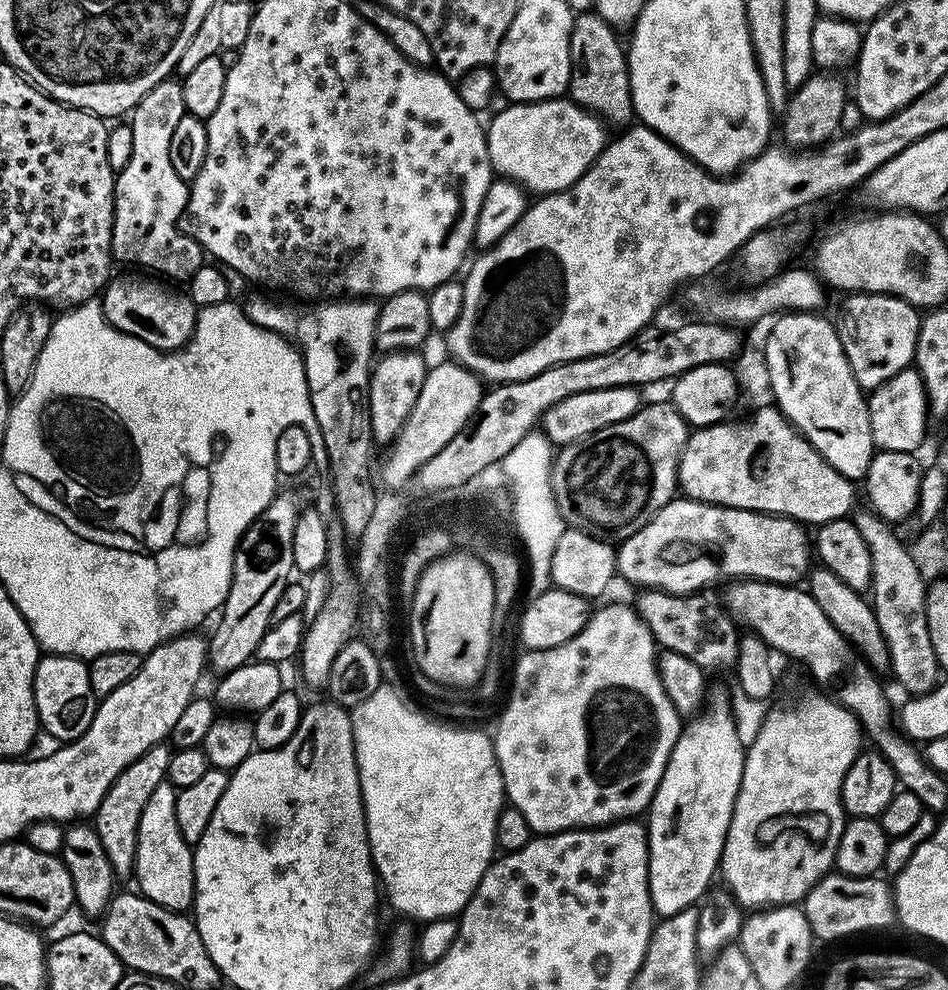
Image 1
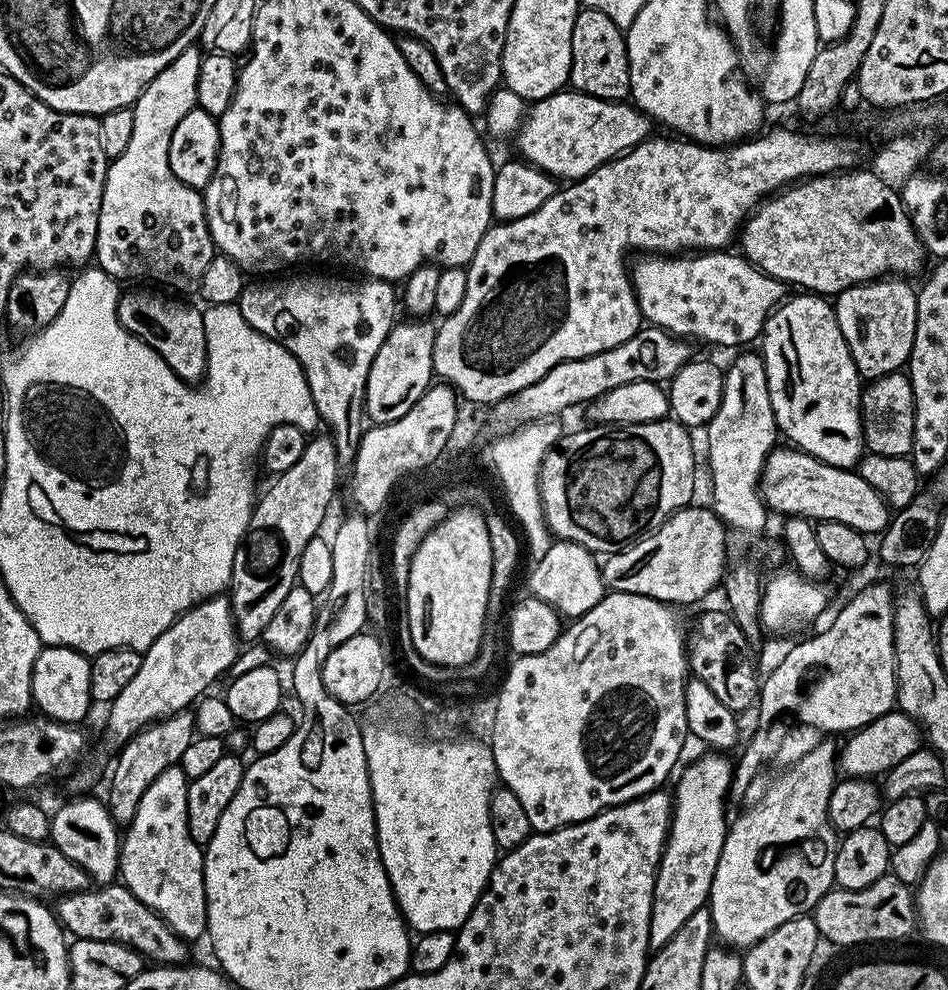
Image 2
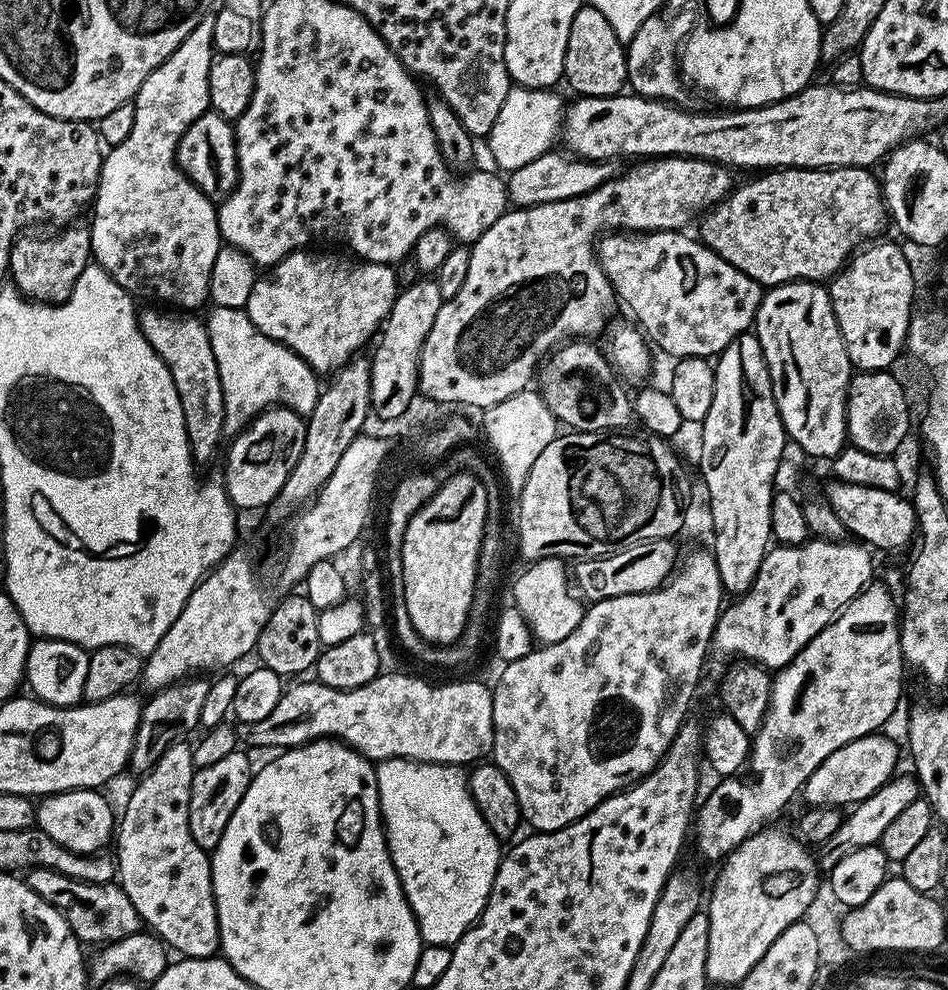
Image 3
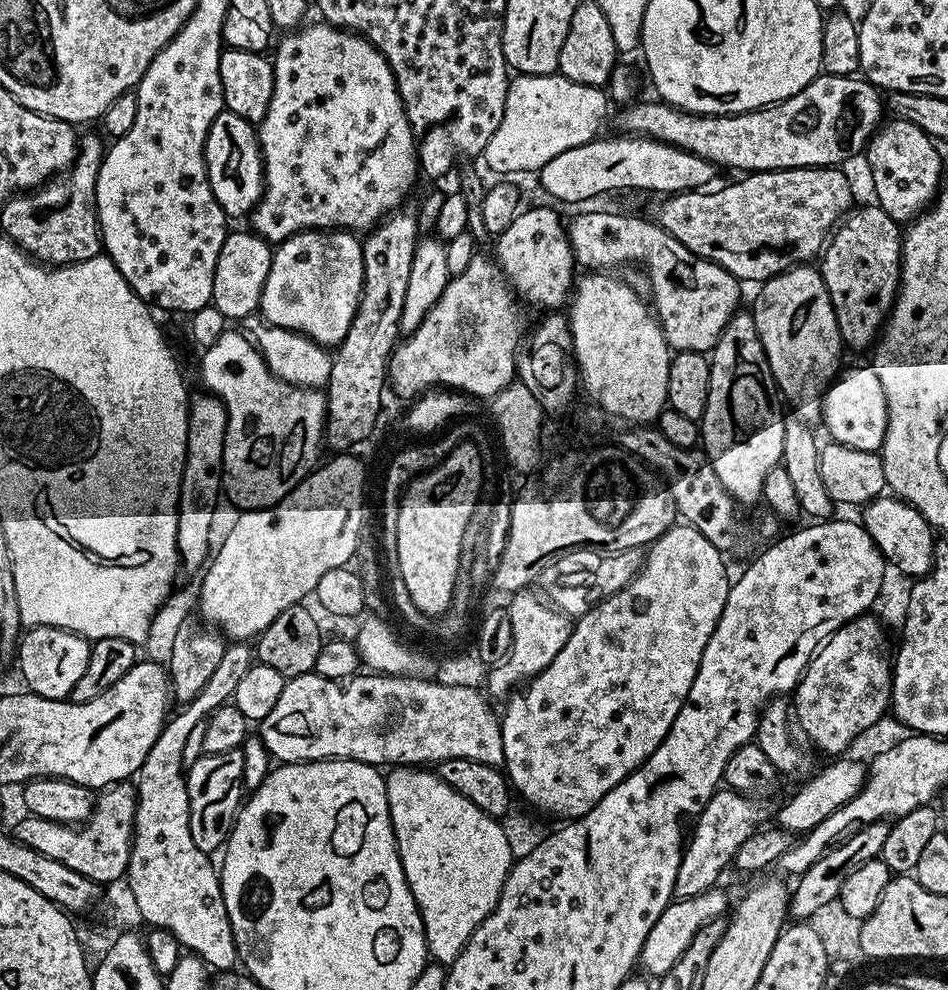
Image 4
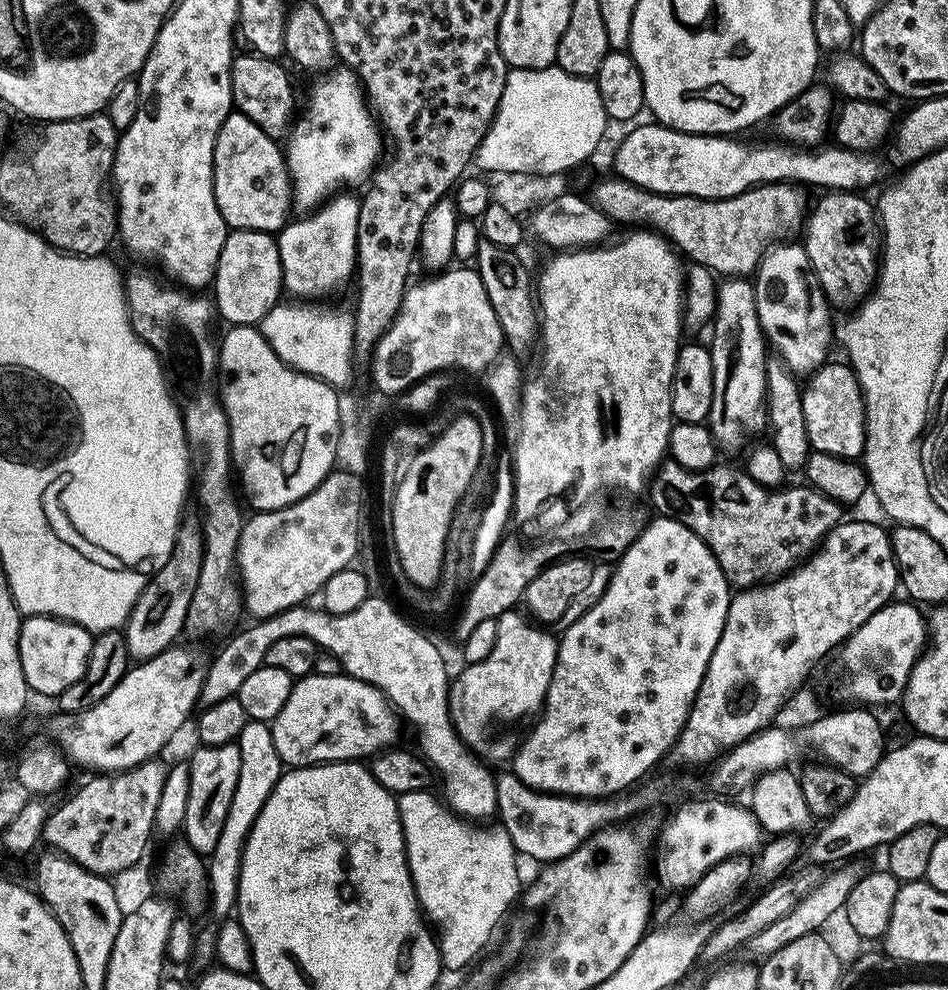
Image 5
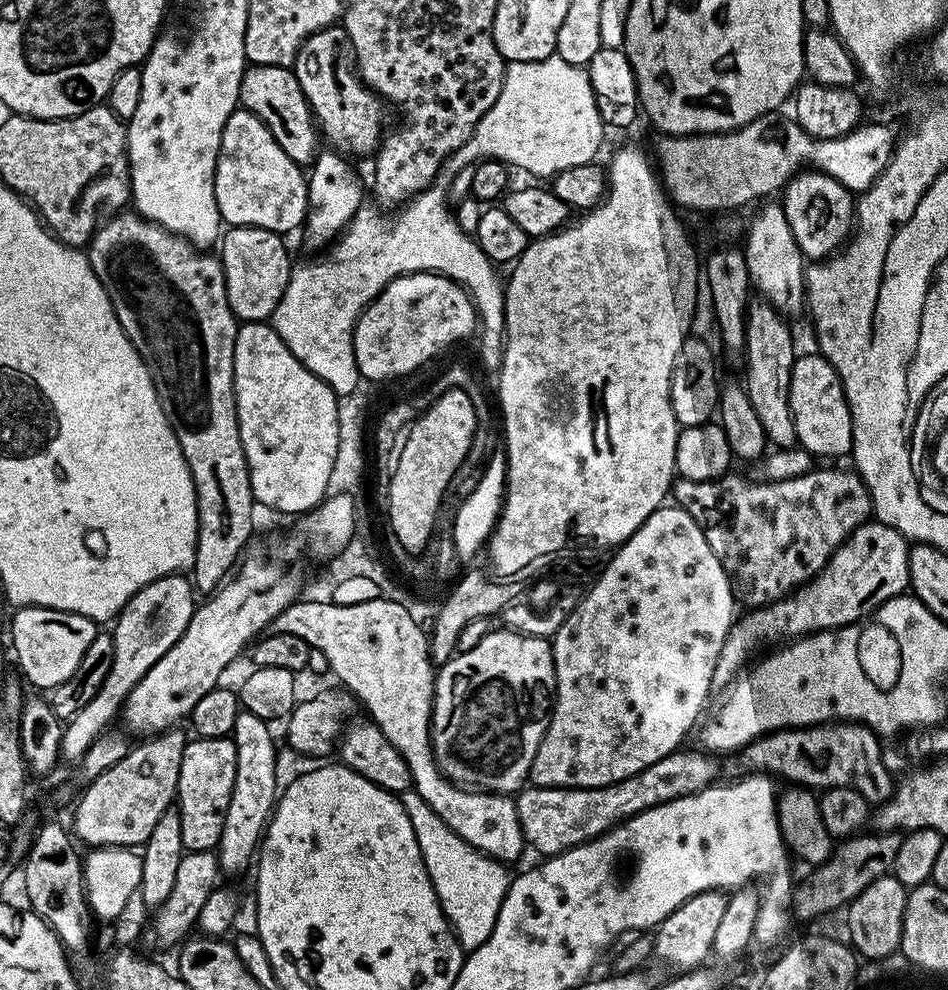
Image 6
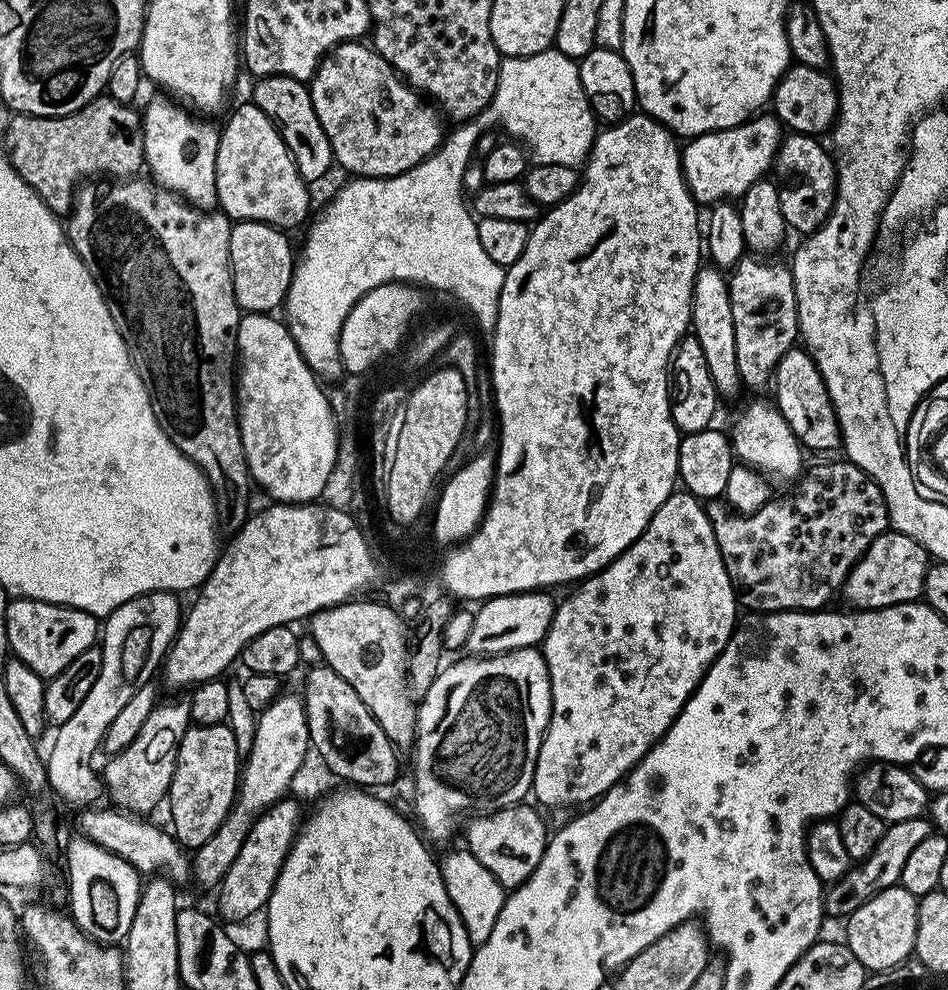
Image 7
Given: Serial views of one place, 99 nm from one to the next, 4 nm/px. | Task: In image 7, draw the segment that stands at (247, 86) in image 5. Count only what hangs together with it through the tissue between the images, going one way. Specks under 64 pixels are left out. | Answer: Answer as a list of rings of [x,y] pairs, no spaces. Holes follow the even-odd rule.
[[[261,76],[255,83],[256,85],[252,88],[252,96],[250,96],[251,103],[256,104],[258,110],[262,110],[262,114],[266,114],[266,118],[270,118],[270,122],[274,122],[282,142],[286,142],[286,146],[294,158],[294,166],[298,166],[300,177],[305,182],[322,179],[331,168],[334,168],[334,161],[330,142],[326,138],[326,130],[322,130],[322,122],[318,122],[318,114],[314,114],[314,102],[309,85],[305,81],[295,80],[289,76]]]

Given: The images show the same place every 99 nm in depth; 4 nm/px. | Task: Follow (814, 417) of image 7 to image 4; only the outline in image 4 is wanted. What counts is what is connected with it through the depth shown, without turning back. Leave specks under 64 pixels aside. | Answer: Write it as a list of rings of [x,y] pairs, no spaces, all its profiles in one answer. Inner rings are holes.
[[[871,366],[848,368],[828,385],[822,397],[822,425],[831,439],[854,450],[880,452],[888,429],[888,399],[880,385],[880,375]]]

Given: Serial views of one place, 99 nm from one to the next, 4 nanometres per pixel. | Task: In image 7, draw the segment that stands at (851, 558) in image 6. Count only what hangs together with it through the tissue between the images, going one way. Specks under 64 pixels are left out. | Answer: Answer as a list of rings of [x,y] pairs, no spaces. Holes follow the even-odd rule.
[[[895,530],[883,532],[862,554],[862,558],[850,570],[842,589],[842,596],[849,600],[851,607],[856,610],[870,608],[888,608],[892,604],[910,604],[919,601],[924,595],[924,579],[930,567],[928,552],[914,538]]]

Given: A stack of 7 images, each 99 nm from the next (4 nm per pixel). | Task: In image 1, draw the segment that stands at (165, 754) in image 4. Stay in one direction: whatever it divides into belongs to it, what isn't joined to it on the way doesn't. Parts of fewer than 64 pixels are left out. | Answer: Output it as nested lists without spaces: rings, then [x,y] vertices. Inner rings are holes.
[[[167,782],[155,788],[146,802],[146,810],[142,810],[142,822],[138,822],[138,850],[136,851],[135,887],[141,896],[150,902],[158,902],[158,906],[166,906],[166,910],[187,913],[193,907],[196,898],[196,879],[194,878],[194,862],[192,861],[193,845],[182,838],[182,830],[178,830],[178,814],[176,813],[176,794],[178,789]]]

